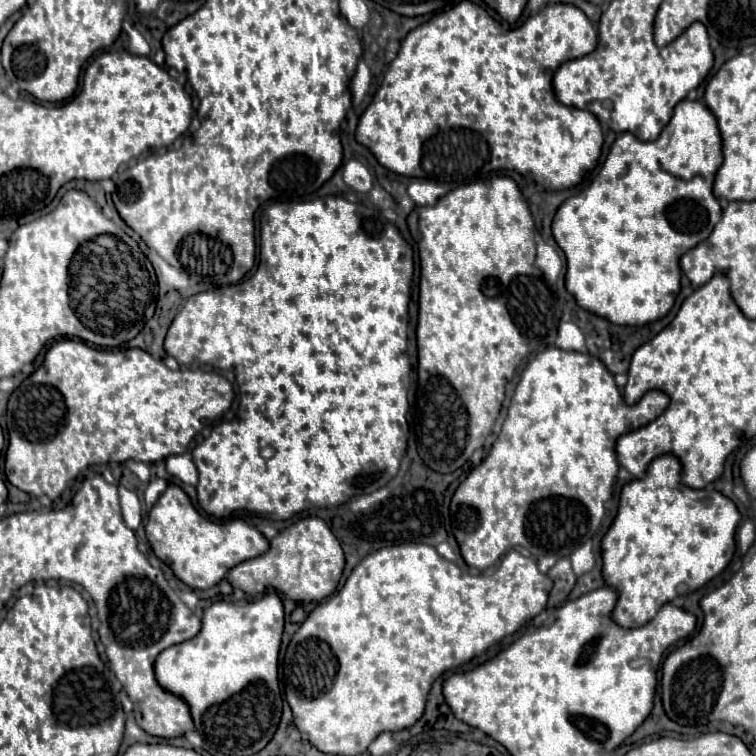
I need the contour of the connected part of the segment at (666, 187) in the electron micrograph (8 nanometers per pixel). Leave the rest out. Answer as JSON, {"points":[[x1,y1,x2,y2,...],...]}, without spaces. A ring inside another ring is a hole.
{"points":[[683,99,681,103,677,103,675,113,673,113,669,125,661,131,661,135,655,141,639,141,631,133,623,133,621,137,615,139,615,143,611,145,609,157,603,163,603,167,597,173,597,177,593,179,593,183,587,189,583,189,581,193,569,197,557,209,555,219,553,219,553,237,555,237,557,245,563,249,565,257,567,257,565,285,567,285,567,291,577,299,577,303,581,307,585,307,587,311,593,311,595,315,601,315,601,317,609,319,611,323,617,323,617,325,647,325,647,323,653,323,657,319,663,319,671,311,671,307,675,303,675,297,681,291,681,267,679,267,679,259,689,249,693,249,697,243,703,243,711,235,713,227,719,223,719,219,723,215,721,205,719,205,717,197,713,195,715,173,717,173,717,169,723,163,723,151,721,151,721,147,723,145,721,145,721,133,719,133,719,127,717,127,717,119,713,117,713,113,703,103,689,101,689,99]]}

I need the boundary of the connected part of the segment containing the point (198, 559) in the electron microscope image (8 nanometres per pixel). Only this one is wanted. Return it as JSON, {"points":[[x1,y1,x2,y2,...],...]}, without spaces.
{"points":[[169,485,149,513,147,539,155,555,173,569,173,573,193,589,211,589,225,579,225,575,247,559,259,557,269,549,269,541,243,519,229,519,215,523,197,513,187,493]]}

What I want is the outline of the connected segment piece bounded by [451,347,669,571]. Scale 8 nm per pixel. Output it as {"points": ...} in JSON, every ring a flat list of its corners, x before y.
{"points":[[549,347,545,349,543,353,539,353,533,361,527,363,525,371,521,373,521,381,515,389,515,395,509,403,509,413,507,413,507,419,501,427,501,433,497,435,495,443,493,443,493,449,491,453,483,459,483,463,479,467,475,467,469,477,457,487,453,499,451,499,451,519,453,519,453,535,459,543,459,549,461,549,461,555,465,559,467,565,471,567,477,567,481,571,485,569,491,569,497,565,497,561,507,553,511,551,513,547,523,547,525,551,529,551,533,557,541,557,541,555,553,555,557,559,563,559,563,557,569,557,581,543,585,541,591,541,593,535,597,533,599,525,601,525,601,519,605,515,605,501,611,499,611,493,613,493,613,483,615,483,615,477,617,477,617,471,619,471,619,461,617,461,617,453,615,453,615,443,621,435,629,433,629,431,635,431,635,429,641,429,645,427,647,423,651,423,653,419,657,419,669,405,669,395,663,393,663,391,647,391,641,401,637,401,635,405,627,405,613,381,613,375,607,371,607,367,593,355,589,353,577,353,577,351,561,351,557,347]]}

